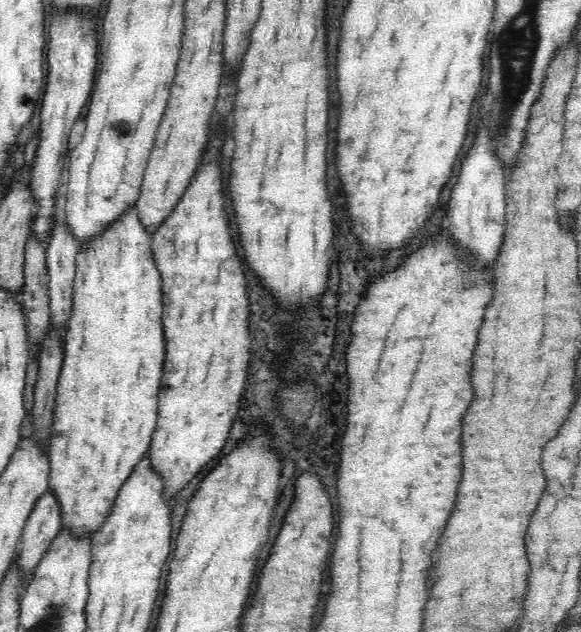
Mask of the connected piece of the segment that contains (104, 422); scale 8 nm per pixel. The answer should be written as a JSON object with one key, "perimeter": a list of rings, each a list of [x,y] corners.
{"perimeter":[[[134,206],[115,221],[95,242],[89,241],[76,255],[76,281],[73,287],[73,307],[69,319],[68,336],[65,339],[65,359],[57,384],[56,403],[53,415],[53,425],[50,433],[50,444],[47,447],[49,456],[48,489],[57,498],[61,514],[62,529],[70,534],[71,541],[88,541],[104,526],[109,511],[112,510],[121,487],[128,477],[136,470],[136,466],[144,459],[150,448],[153,431],[157,423],[157,391],[161,381],[161,363],[165,357],[165,339],[161,335],[162,293],[161,280],[157,266],[154,265],[152,241],[149,233],[142,227],[138,219],[137,208]]]}

